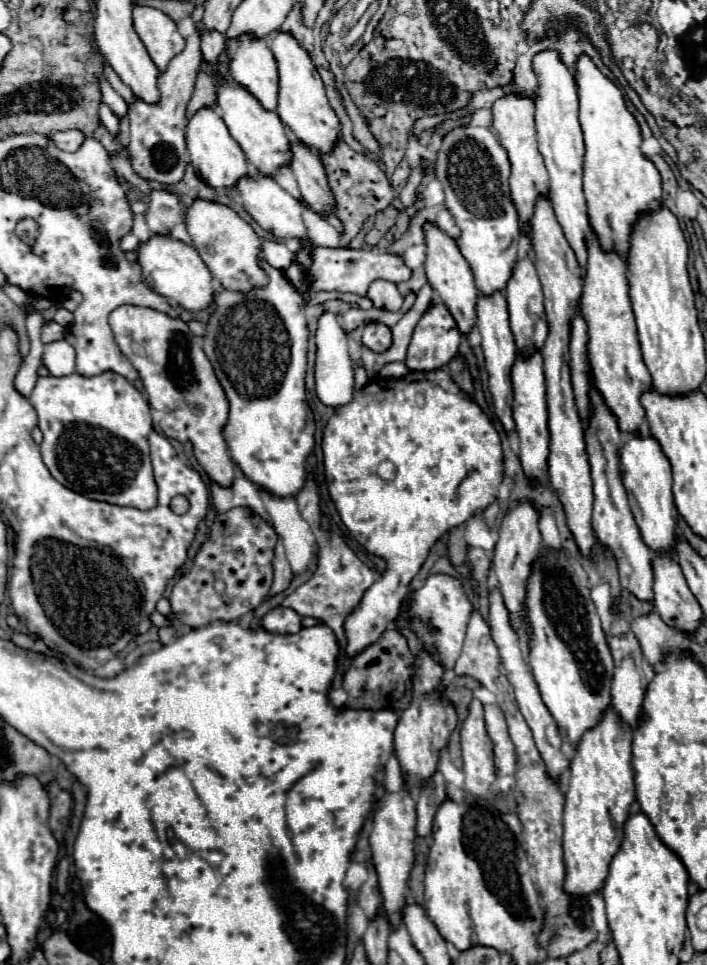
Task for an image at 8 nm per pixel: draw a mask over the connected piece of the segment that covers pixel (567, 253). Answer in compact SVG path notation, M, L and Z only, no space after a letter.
M539 196L535 200L533 218L531 218L531 248L533 248L533 262L537 266L537 274L545 292L545 314L549 324L549 334L543 344L543 360L545 360L545 384L547 384L547 412L549 412L549 458L547 458L547 474L549 484L557 490L565 514L569 530L579 544L579 550L587 556L591 546L595 544L595 534L591 528L591 472L587 466L587 452L583 442L583 422L579 418L573 386L571 386L571 368L569 368L569 338L571 338L571 318L579 312L581 300L581 284L583 274L581 266L571 250L557 218L553 212L553 204L549 196Z

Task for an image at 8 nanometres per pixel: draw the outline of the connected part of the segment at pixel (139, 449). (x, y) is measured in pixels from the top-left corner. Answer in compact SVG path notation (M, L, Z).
M77 372L69 376L41 376L29 396L43 432L41 454L51 476L65 488L83 494L91 500L101 500L119 506L133 506L149 510L157 504L157 484L149 460L147 436L151 432L151 406L141 392L117 372L101 372L97 376L81 376Z

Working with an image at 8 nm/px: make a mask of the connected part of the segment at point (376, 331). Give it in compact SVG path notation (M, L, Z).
M369 322L369 324L365 324L363 340L361 340L361 342L363 342L369 350L373 350L373 352L385 352L385 350L389 350L389 346L393 344L391 330L389 330L385 324Z

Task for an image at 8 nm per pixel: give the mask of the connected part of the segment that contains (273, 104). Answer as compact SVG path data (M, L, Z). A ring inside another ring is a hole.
M241 34L239 38L225 38L225 52L229 56L229 74L233 80L243 84L267 110L277 108L277 84L279 84L279 74L277 74L277 62L265 42L265 38L253 38L249 34Z

